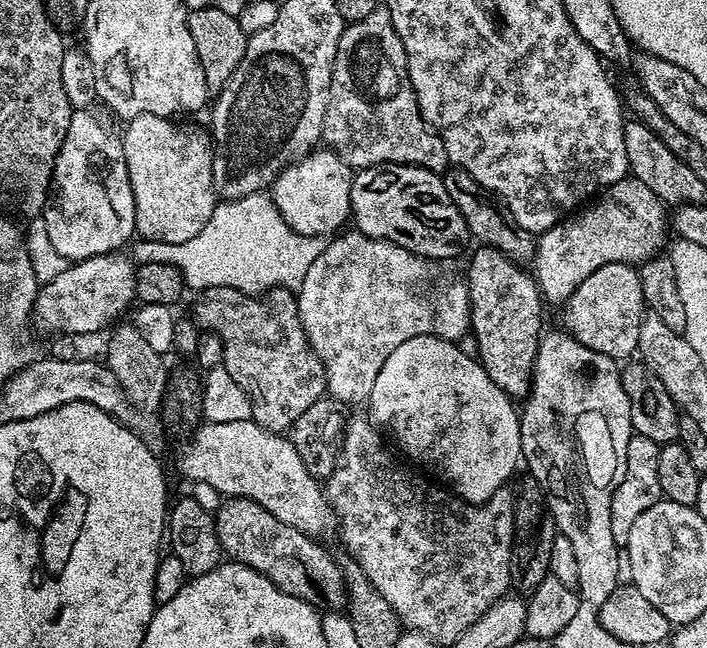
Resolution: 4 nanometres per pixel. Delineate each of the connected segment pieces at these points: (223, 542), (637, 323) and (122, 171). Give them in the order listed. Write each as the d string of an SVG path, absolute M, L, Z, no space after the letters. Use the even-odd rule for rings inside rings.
M241 496L225 499L215 513L218 542L229 561L248 564L268 576L286 594L305 600L320 610L343 613L348 606L348 587L340 561L323 548L319 539L274 518L266 506Z
M616 260L594 270L594 274L590 274L590 278L586 278L578 290L571 292L562 305L563 331L582 342L582 346L590 346L590 350L598 350L598 354L606 354L617 362L637 355L638 330L642 330L646 315L640 274L632 267L631 263Z
M76 110L72 113L70 130L66 130L66 138L62 138L62 150L58 150L52 171L52 187L42 218L54 250L58 250L58 254L62 254L62 258L69 262L115 253L123 249L124 243L127 245L133 239L136 231L134 192L131 190L130 174L127 173L123 142L92 112Z

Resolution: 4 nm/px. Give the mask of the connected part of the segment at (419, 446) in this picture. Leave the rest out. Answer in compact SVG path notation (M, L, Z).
M419 336L418 338L410 338L406 342L402 342L402 346L398 346L398 350L394 350L394 354L390 354L390 358L386 358L386 362L382 362L382 370L378 370L378 378L374 378L374 390L370 390L370 394L368 395L366 409L368 408L369 413L367 412L367 415L370 417L373 425L379 426L385 433L388 431L396 439L397 445L395 444L395 447L401 453L404 451L405 454L403 453L403 455L409 461L412 459L417 460L420 464L425 464L440 479L437 481L447 485L455 495L459 496L467 504L485 504L495 492L499 492L501 488L509 483L508 479L511 478L512 471L516 468L516 463L518 465L521 463L520 417L517 405L512 405L515 404L513 397L507 396L492 381L490 374L475 355L467 356L460 347L459 343L451 340L443 340L437 336Z

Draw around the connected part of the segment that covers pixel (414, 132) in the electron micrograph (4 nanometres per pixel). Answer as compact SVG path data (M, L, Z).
M381 6L366 14L366 18L351 21L340 35L332 67L322 140L353 170L375 164L417 164L431 172L443 173L449 167L450 161L442 138L429 128L420 113L414 86L410 82L406 50L402 46L402 38L398 38L394 30L387 7Z

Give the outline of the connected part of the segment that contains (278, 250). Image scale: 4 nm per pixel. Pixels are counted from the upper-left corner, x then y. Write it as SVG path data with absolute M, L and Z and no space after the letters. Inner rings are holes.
M259 191L237 200L217 203L210 220L194 238L173 245L170 242L154 242L140 238L131 245L133 248L130 256L137 265L162 262L174 266L182 274L184 283L189 289L234 286L234 290L263 294L270 288L299 289L302 278L306 278L306 270L310 270L314 258L318 258L324 246L325 241L321 237L303 236L294 231L276 209L271 195Z

